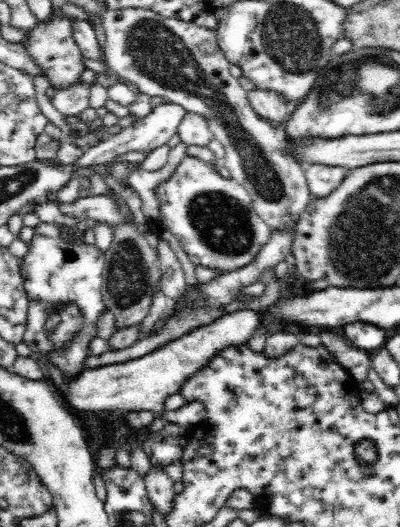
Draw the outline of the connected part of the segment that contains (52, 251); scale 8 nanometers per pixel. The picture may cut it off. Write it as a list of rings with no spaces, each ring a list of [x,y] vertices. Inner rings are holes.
[[[39,224],[34,229],[33,238],[26,243],[28,252],[20,259],[29,299],[23,341],[31,349],[31,356],[51,362],[67,379],[73,379],[85,370],[83,365],[91,355],[90,345],[97,337],[99,318],[107,308],[102,299],[106,257],[94,244],[65,241],[58,225]]]

